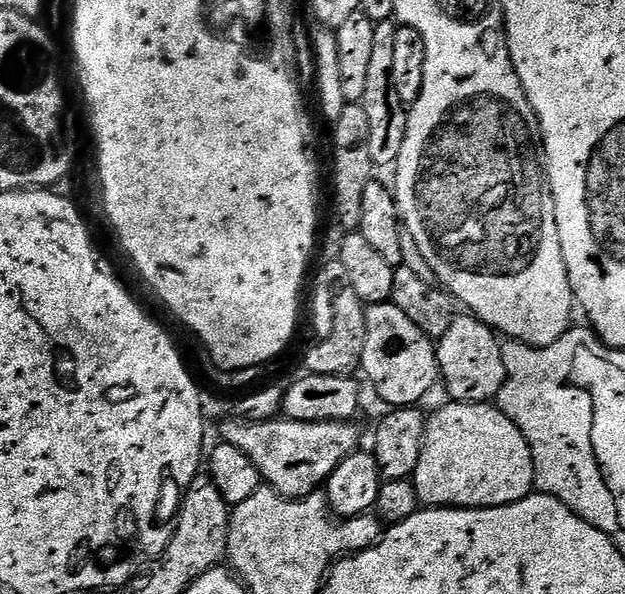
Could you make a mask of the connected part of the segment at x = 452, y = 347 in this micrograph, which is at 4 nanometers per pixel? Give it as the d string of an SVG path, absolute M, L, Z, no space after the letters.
M476 316L454 317L453 323L443 337L436 343L437 369L440 381L445 382L445 390L448 397L455 402L488 402L496 399L498 392L505 383L505 369L503 368L503 356L501 355L501 342L493 327L486 326Z

